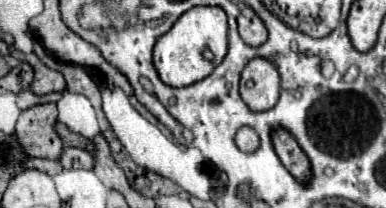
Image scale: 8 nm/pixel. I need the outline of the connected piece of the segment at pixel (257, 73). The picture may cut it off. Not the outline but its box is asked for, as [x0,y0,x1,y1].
[240,58,280,112]

